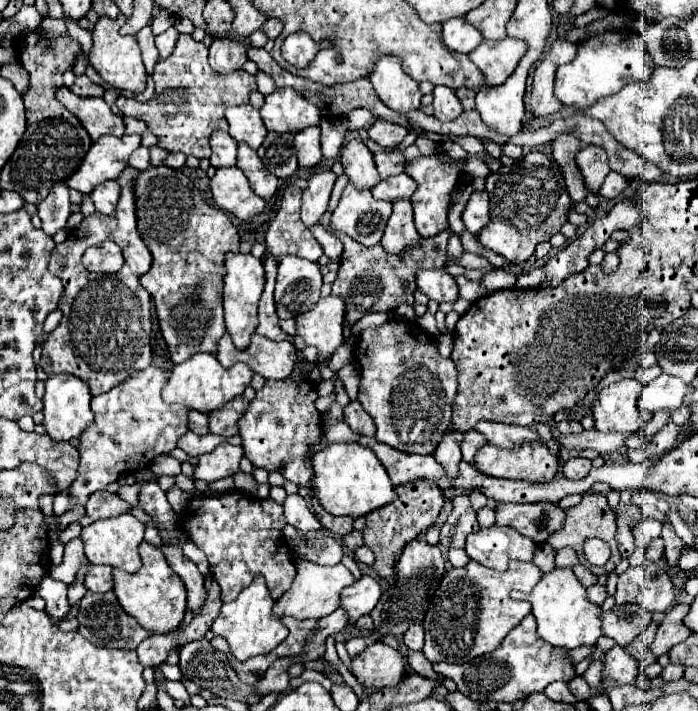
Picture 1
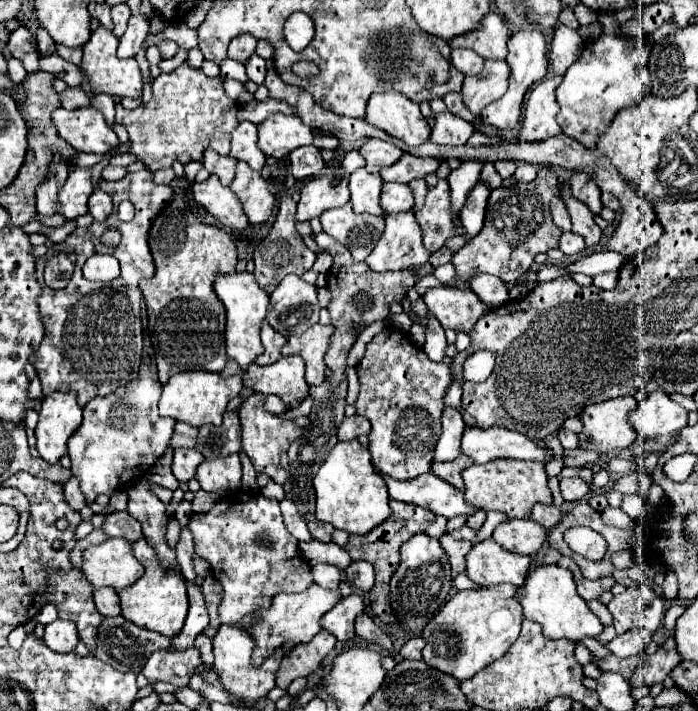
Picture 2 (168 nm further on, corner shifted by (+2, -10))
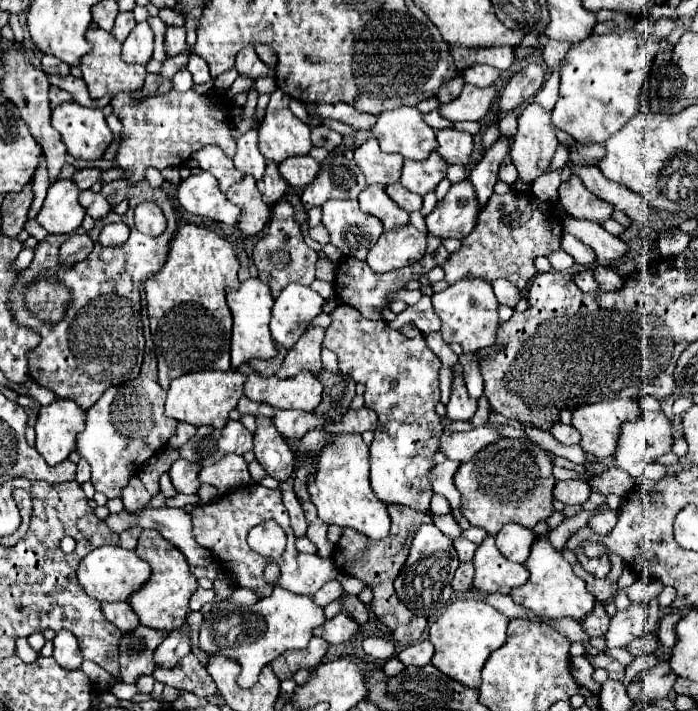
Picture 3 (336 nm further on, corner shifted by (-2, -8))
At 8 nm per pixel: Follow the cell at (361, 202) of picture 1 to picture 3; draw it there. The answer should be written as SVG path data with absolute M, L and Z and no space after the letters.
M330 199L322 205L322 225L330 233L330 243L344 255L358 259L366 259L368 249L384 231L382 221L358 209L358 201L340 199Z

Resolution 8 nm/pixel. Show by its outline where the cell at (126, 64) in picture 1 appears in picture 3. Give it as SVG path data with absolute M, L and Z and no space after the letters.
M88 29L86 39L94 45L90 53L86 53L86 57L82 57L80 61L80 69L82 69L82 79L86 81L88 89L90 89L90 97L92 99L100 99L104 95L114 95L114 93L134 93L140 91L144 85L144 77L146 77L146 69L144 65L134 65L134 63L126 63L120 59L120 41L114 39L112 33L104 31L104 29Z

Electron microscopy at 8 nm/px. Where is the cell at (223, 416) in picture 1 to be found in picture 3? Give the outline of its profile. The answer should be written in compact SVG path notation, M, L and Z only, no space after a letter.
M228 421L224 429L214 427L198 427L196 435L182 445L180 457L188 459L190 463L212 465L220 461L228 453L244 455L252 449L252 433L240 421Z

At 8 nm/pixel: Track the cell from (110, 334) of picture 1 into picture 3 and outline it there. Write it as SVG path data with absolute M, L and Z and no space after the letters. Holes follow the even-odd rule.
M126 179L110 181L102 185L102 195L108 201L114 201L112 207L116 207L130 195L126 215L110 211L106 217L106 223L124 221L130 227L128 241L120 247L104 249L98 243L100 229L106 225L104 221L96 221L96 227L92 231L84 231L82 227L78 227L74 235L86 233L94 241L94 249L84 261L76 263L70 269L62 269L58 265L58 249L68 239L68 235L48 235L48 239L38 243L34 261L18 275L8 304L14 313L14 319L20 325L32 327L42 335L40 345L28 353L28 371L32 381L40 383L42 387L48 387L58 397L74 399L82 409L92 407L108 387L138 377L144 355L144 335L140 321L140 285L142 281L146 281L162 269L168 253L168 243L176 231L172 199L162 187L152 187L146 179L138 183L130 183ZM142 201L152 201L164 211L168 227L162 233L162 237L148 237L134 227L134 207ZM42 275L62 281L64 287L70 291L70 305L66 307L64 319L58 323L42 323L38 317L30 313L30 309L24 309L24 287Z

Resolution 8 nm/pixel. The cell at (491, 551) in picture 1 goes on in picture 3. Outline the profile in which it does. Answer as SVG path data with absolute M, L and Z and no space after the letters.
M492 535L480 543L472 563L476 567L474 587L486 593L510 593L514 587L524 585L530 577L522 563L512 563L498 551Z

